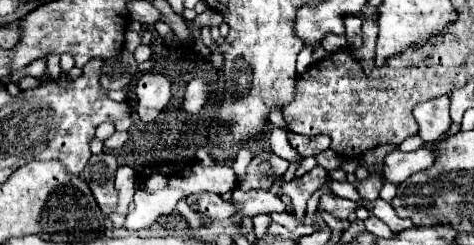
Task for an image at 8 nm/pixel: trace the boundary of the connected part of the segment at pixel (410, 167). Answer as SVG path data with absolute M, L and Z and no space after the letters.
M399 149L391 151L385 157L385 167L383 167L383 179L389 183L403 183L407 177L411 177L417 171L423 171L427 167L431 167L431 163L435 161L435 153L429 149L417 149L411 153L403 153Z

